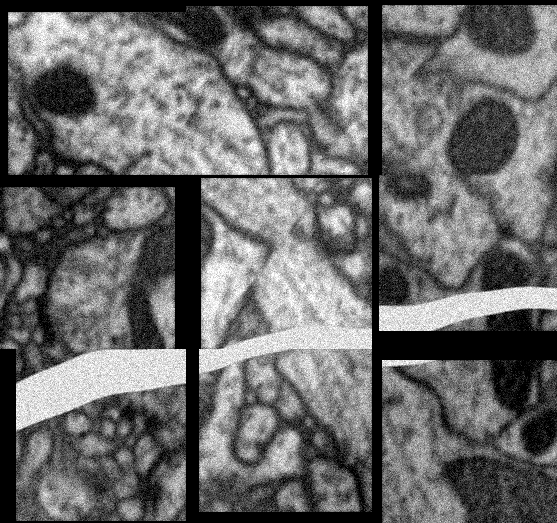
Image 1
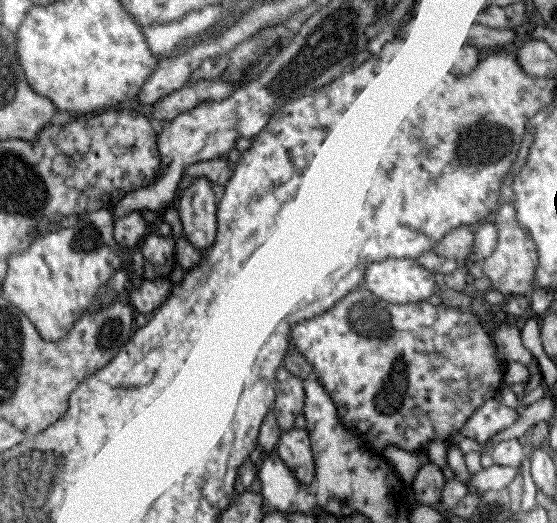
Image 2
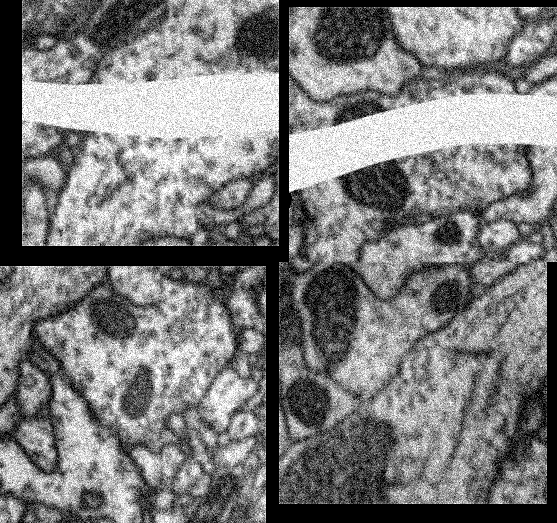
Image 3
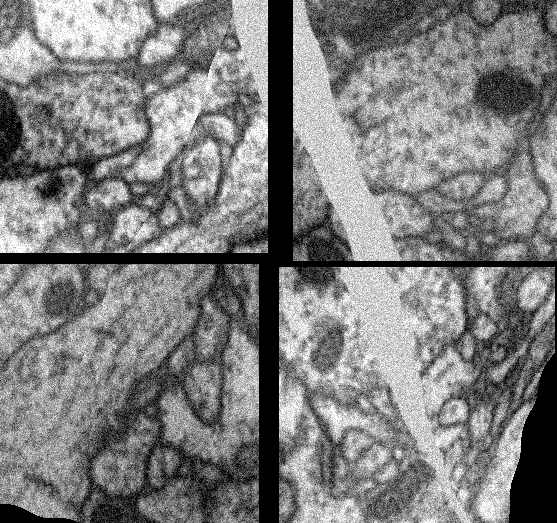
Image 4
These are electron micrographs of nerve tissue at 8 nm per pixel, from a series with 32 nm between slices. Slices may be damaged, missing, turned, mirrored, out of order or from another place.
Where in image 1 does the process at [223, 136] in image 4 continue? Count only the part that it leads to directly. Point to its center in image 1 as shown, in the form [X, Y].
[268, 117]

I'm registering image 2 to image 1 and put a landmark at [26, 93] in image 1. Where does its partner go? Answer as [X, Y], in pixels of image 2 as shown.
[519, 143]

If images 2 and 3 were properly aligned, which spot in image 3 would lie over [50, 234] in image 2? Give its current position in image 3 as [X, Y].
[407, 226]

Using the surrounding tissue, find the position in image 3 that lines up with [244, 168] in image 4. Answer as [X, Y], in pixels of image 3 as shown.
[72, 218]

